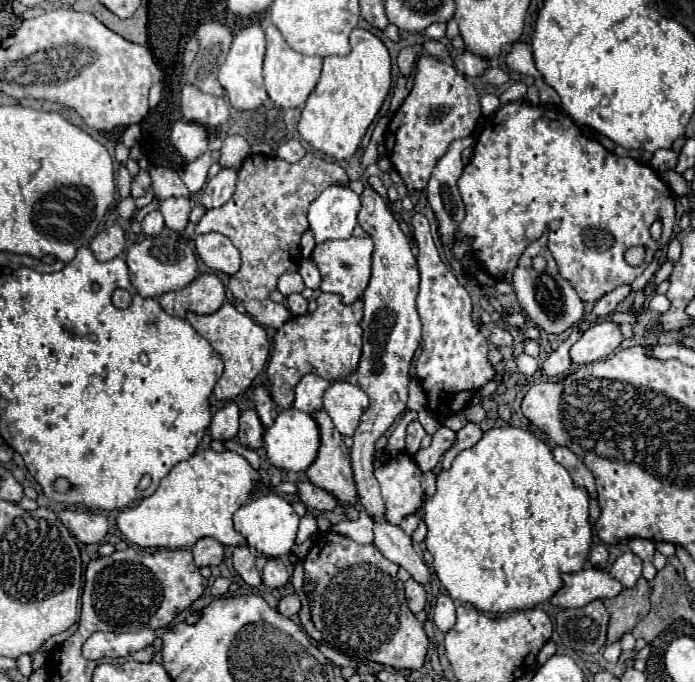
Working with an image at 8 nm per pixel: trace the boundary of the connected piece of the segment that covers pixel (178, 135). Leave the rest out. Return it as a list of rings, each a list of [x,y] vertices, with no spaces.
[[[178,121],[172,127],[170,135],[174,147],[180,147],[180,151],[190,151],[190,157],[186,159],[198,159],[202,153],[208,151],[208,131],[200,123],[192,121]]]

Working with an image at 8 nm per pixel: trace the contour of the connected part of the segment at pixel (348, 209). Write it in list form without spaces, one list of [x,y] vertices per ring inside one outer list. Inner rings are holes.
[[[326,187],[310,205],[308,221],[316,243],[326,239],[346,239],[356,227],[360,197],[348,187]]]

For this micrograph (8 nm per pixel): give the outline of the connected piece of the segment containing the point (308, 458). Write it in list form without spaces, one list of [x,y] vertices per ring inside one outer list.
[[[296,409],[280,411],[280,415],[274,419],[274,423],[270,427],[266,427],[262,441],[264,441],[266,457],[268,457],[270,465],[284,469],[284,471],[306,471],[310,467],[310,463],[314,461],[318,445],[320,445],[318,427],[316,427],[314,419],[308,413],[302,413]]]

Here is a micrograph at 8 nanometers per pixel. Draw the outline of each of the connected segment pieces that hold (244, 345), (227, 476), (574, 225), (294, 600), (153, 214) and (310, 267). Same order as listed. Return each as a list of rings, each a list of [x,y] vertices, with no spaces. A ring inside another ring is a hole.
[[[224,303],[212,315],[196,315],[190,311],[186,315],[186,319],[204,339],[210,341],[214,351],[220,353],[220,357],[224,361],[224,373],[218,379],[218,383],[214,385],[214,395],[220,401],[232,401],[236,395],[244,393],[252,385],[254,377],[264,369],[264,363],[270,353],[270,343],[268,343],[264,327],[258,325],[250,315],[240,313],[230,303]]]
[[[206,449],[178,463],[162,479],[154,495],[142,499],[136,507],[122,509],[116,517],[116,525],[130,543],[142,549],[190,549],[202,537],[212,537],[222,545],[236,547],[244,543],[244,537],[234,531],[232,515],[248,501],[250,491],[258,487],[262,487],[260,475],[244,457],[232,451],[218,453]]]
[[[526,101],[502,105],[486,119],[486,127],[474,147],[474,157],[458,179],[458,187],[466,205],[466,219],[456,231],[456,239],[474,239],[472,245],[484,271],[496,281],[510,281],[526,245],[548,231],[548,249],[552,251],[562,277],[570,281],[582,301],[598,301],[616,287],[632,283],[650,265],[660,243],[670,241],[674,229],[676,197],[658,173],[632,157],[618,157],[606,151],[598,141],[580,135],[580,129],[560,107],[532,107]],[[654,221],[662,221],[662,239],[658,243],[650,237],[650,225]],[[634,245],[646,249],[646,259],[638,267],[630,267],[624,259],[626,249]]]
[[[290,593],[290,595],[282,597],[280,603],[278,603],[278,611],[280,611],[284,617],[292,617],[292,615],[296,615],[300,609],[302,609],[302,603],[300,603],[300,597],[298,597],[296,593]]]
[[[150,211],[144,219],[142,219],[142,233],[144,235],[158,235],[164,227],[164,219],[160,211]]]
[[[304,261],[298,271],[300,271],[306,287],[310,287],[310,289],[318,289],[320,287],[320,273],[316,271],[316,265],[312,261]]]

